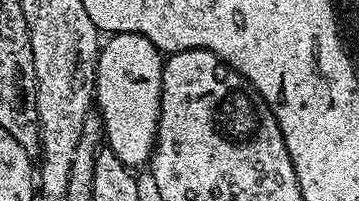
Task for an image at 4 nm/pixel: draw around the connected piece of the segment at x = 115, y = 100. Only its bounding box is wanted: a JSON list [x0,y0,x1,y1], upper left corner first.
[95,33,163,166]

